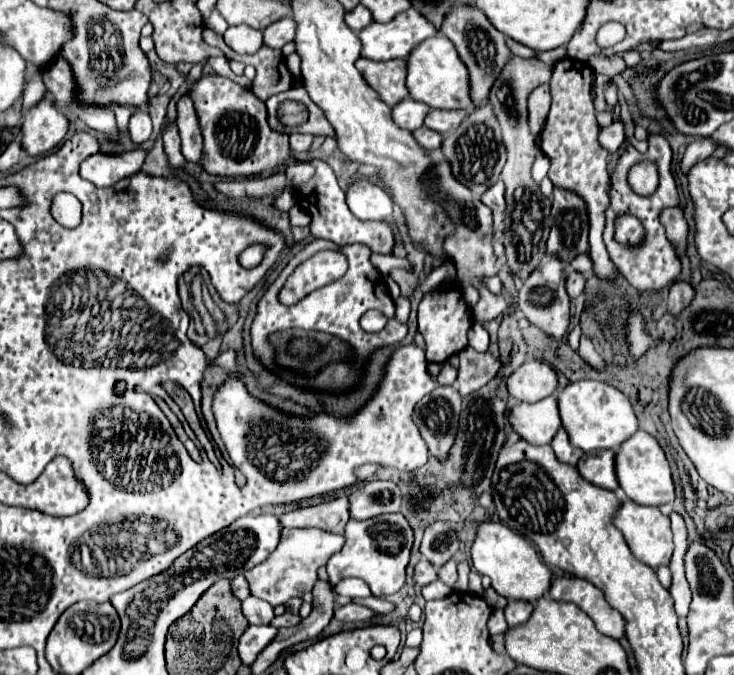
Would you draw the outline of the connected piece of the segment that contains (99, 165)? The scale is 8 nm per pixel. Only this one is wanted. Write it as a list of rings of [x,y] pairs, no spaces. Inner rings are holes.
[[[144,148],[109,154],[96,152],[82,162],[80,176],[96,184],[98,188],[106,188],[126,176],[132,176],[132,172],[138,172],[144,158],[146,158]]]

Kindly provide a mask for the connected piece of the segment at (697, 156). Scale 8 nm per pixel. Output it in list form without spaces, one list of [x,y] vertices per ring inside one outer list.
[[[702,138],[702,140],[692,142],[692,144],[686,148],[684,156],[682,156],[682,162],[680,162],[682,172],[688,176],[690,168],[692,168],[696,162],[700,162],[700,160],[712,156],[714,150],[716,150],[716,144],[714,144],[710,138]]]

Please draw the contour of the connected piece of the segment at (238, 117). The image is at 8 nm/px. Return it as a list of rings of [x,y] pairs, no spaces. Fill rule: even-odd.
[[[204,76],[190,90],[194,108],[200,120],[204,150],[200,164],[208,174],[216,176],[246,176],[258,174],[266,168],[274,168],[284,162],[290,154],[288,136],[272,132],[268,128],[266,104],[252,94],[250,88],[242,88],[224,76]]]

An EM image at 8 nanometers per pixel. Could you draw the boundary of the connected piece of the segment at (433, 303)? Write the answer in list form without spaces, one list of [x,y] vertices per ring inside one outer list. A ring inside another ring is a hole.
[[[444,290],[440,294],[424,296],[424,300],[418,306],[418,330],[426,342],[426,360],[428,362],[444,362],[450,356],[458,354],[466,344],[466,332],[472,326],[470,322],[470,310],[458,290]]]

